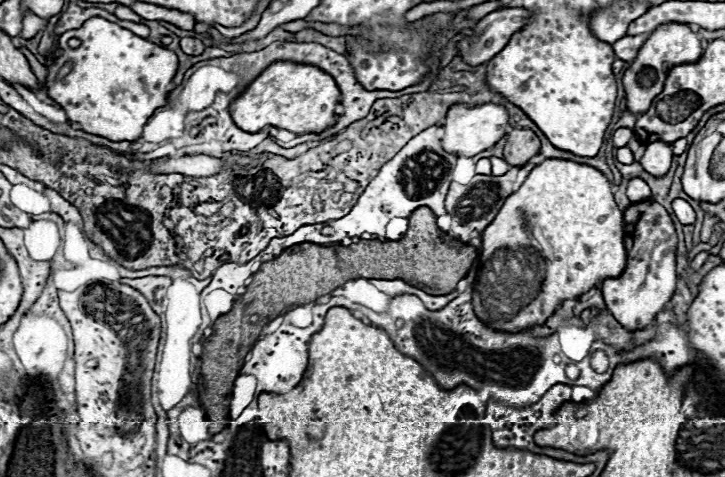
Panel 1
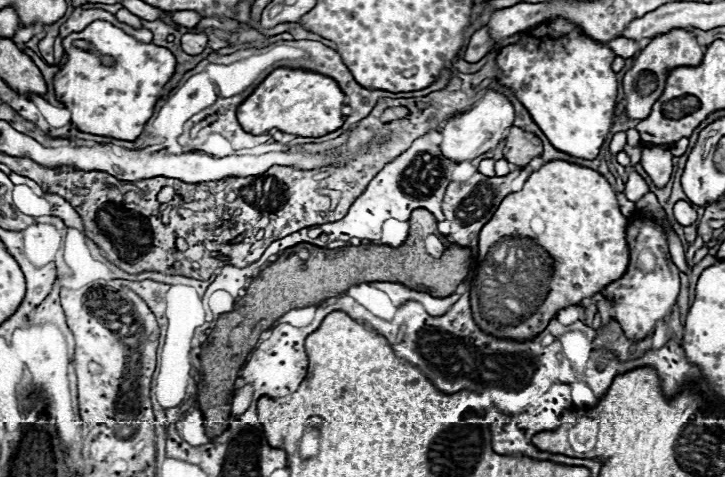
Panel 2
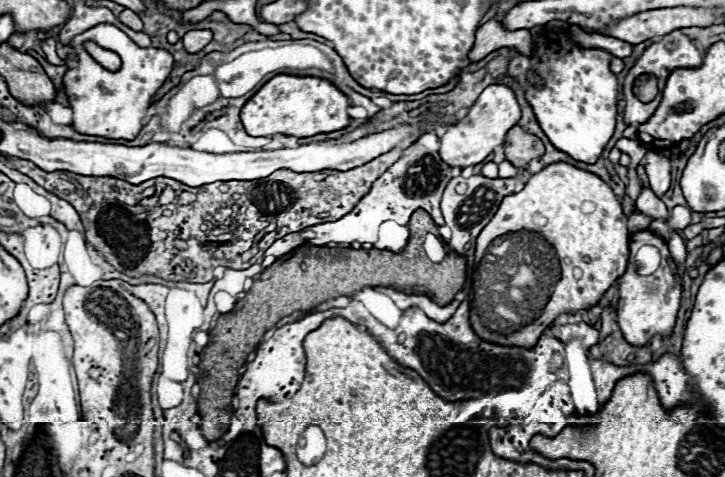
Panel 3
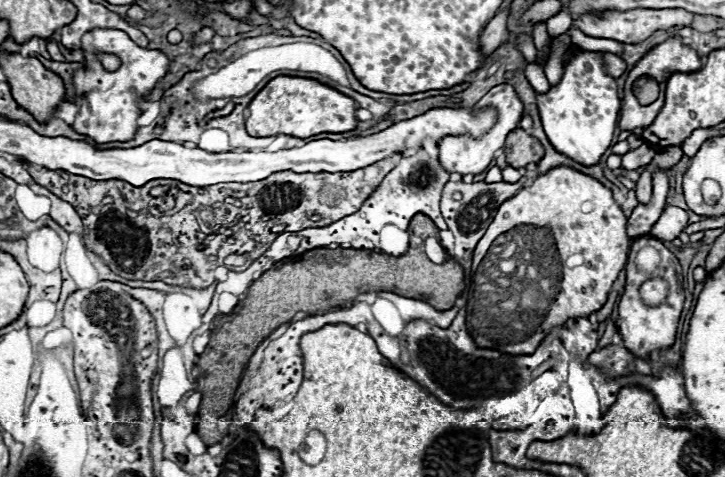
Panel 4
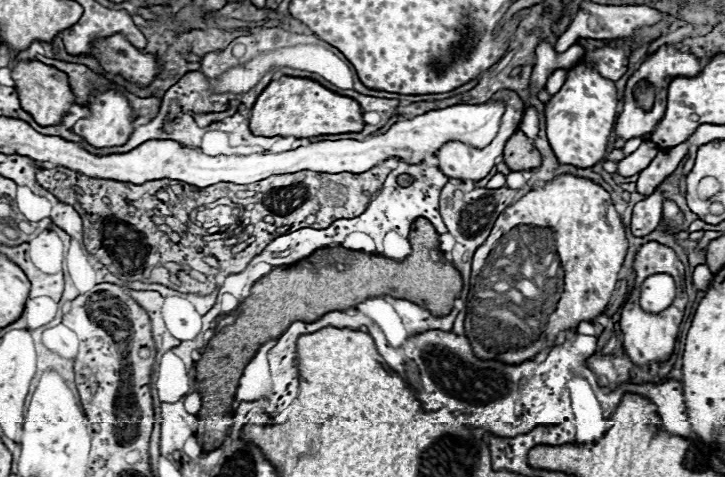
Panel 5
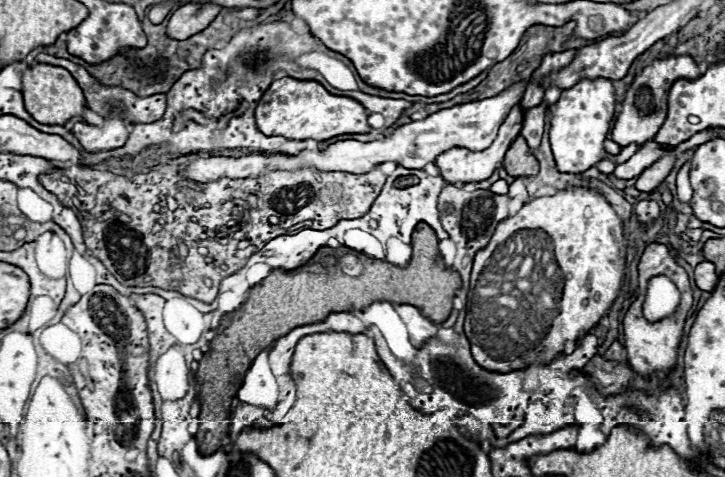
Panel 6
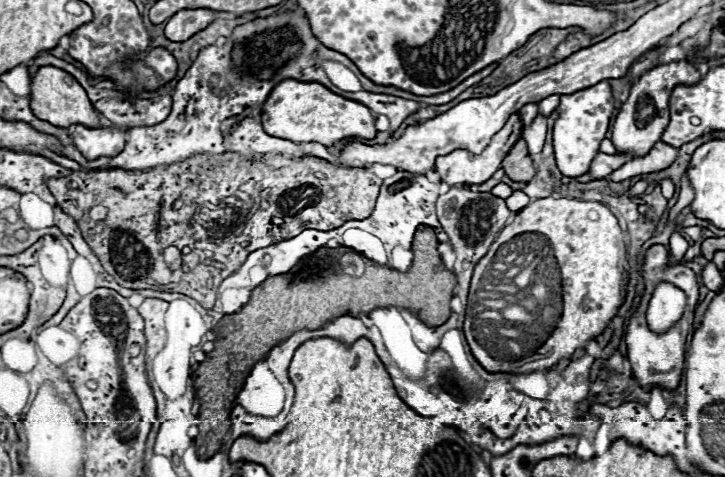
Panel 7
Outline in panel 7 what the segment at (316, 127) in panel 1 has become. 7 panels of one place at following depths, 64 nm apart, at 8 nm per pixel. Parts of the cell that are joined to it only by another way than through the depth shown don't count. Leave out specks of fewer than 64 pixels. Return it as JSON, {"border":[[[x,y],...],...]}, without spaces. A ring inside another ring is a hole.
{"border":[[[284,80],[270,92],[268,100],[262,106],[262,124],[270,136],[290,142],[318,142],[328,148],[332,148],[340,140],[376,138],[378,130],[374,126],[374,120],[374,114],[366,106],[338,96],[318,82]]]}

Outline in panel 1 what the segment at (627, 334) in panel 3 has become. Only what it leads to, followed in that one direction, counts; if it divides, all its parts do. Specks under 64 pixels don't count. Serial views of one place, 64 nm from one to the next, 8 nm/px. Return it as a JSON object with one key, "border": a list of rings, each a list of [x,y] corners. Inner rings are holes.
{"border":[[[664,208],[658,210],[658,240],[650,244],[650,236],[636,236],[632,238],[632,232],[624,238],[624,245],[628,252],[628,264],[620,278],[608,278],[602,282],[602,294],[606,300],[606,308],[612,312],[612,316],[622,322],[630,332],[642,330],[654,322],[654,318],[670,304],[674,292],[676,292],[676,232],[672,226],[672,220]]]}

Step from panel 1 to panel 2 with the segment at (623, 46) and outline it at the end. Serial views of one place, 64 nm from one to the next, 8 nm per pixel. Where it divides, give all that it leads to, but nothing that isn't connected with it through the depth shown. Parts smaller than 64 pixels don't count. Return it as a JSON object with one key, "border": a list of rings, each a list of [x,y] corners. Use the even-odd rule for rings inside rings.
{"border":[[[614,38],[614,40],[602,42],[602,44],[608,46],[620,58],[632,58],[640,50],[640,42],[634,42],[634,40],[628,40],[628,38]]]}

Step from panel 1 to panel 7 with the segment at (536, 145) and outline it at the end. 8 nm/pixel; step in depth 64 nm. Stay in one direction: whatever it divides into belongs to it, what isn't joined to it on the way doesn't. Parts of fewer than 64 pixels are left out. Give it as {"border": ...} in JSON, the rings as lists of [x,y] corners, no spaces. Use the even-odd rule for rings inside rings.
{"border":[[[520,138],[514,148],[508,152],[508,156],[502,162],[502,168],[506,170],[506,176],[514,182],[530,182],[536,174],[532,158],[526,150],[526,142]]]}

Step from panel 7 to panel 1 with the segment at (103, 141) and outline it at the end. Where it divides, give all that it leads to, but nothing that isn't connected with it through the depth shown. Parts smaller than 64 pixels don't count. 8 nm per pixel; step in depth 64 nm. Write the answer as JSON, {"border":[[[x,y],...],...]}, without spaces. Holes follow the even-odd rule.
{"border":[[[90,18],[78,30],[60,36],[60,56],[48,64],[48,96],[58,102],[70,122],[80,124],[88,134],[108,138],[112,142],[134,142],[142,136],[146,120],[156,108],[166,104],[166,86],[174,78],[178,58],[154,42],[138,38],[126,28],[104,18]],[[80,38],[80,48],[70,48],[68,40]],[[72,62],[72,70],[64,80],[56,80],[60,66]]]}

